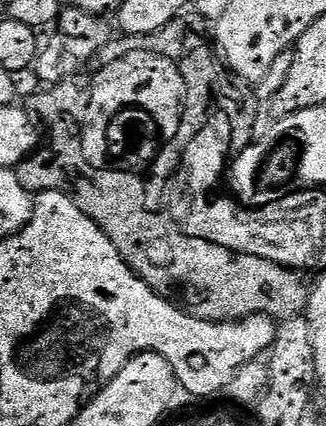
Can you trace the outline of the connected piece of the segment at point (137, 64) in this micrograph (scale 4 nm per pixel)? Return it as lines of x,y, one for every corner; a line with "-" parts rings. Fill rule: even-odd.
182,23
166,24
152,34
111,38
92,57
93,63
99,65
95,64
98,67
98,84
94,84
94,104
90,104
90,116
86,116
82,132
78,132
78,128
74,128
74,132
58,132
58,144
66,144
68,174
60,172
60,164
52,162
54,154
42,146
18,165
16,171
20,186
24,186
24,190
31,194
64,192
73,196
76,206
80,206
80,210
102,228
112,246
116,246
118,255
141,276
142,281
160,295
181,302
191,316
201,320
229,322
243,320
246,316
264,315
273,316
275,321
281,322
303,315
310,297
310,288
298,277
301,275
295,269
252,254
237,252
230,246
225,248
222,242
192,238
184,234
170,217
169,211
164,210
168,204
168,195
164,190
166,176
170,176
170,168
178,164
178,148
182,148
190,136
194,136
194,128
202,124
202,115
211,111
210,87
220,69
219,57
207,37
205,40
200,33
193,32
-
160,46
164,46
164,56
158,55
-
131,49
140,50
138,56
130,54
-
143,49
151,49
153,53
148,54
-
171,58
176,66
188,72
190,84
190,102
182,128
178,128
178,112
182,112
182,80
178,80
178,72
170,68

